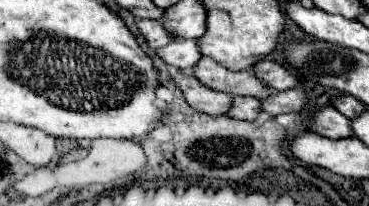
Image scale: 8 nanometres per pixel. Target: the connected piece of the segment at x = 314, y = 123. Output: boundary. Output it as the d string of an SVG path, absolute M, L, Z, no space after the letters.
M323 107L319 111L313 111L311 121L305 125L305 129L329 139L341 139L353 135L349 129L349 119L333 107Z

